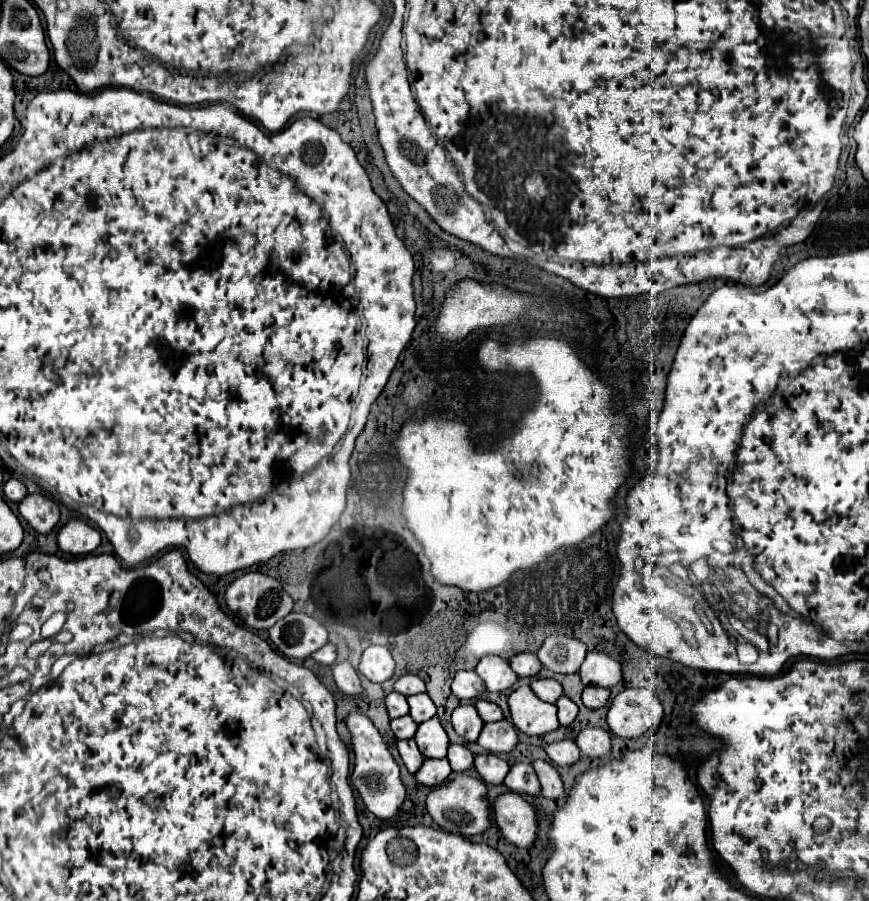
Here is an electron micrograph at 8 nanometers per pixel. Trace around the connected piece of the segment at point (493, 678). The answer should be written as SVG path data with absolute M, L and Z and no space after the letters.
M496 656L482 658L476 666L476 674L484 680L490 692L508 690L518 680L516 672L510 670L510 664L504 658L496 658Z

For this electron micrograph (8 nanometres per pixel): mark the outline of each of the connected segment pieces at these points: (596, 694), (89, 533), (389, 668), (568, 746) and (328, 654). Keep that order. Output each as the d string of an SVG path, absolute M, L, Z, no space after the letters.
M588 686L584 688L582 702L586 708L602 708L610 698L610 688L600 688L600 686Z
M70 520L58 532L58 548L72 556L84 556L98 548L100 532L82 520Z
M368 646L362 652L358 670L372 682L384 682L394 674L394 658L386 646Z
M568 738L552 742L544 746L544 750L550 756L550 760L558 766L572 766L580 758L580 748L576 746L574 740L568 740Z
M326 644L326 646L322 646L320 650L316 650L310 658L314 658L318 664L330 666L330 664L334 664L334 660L336 660L336 646L334 646L334 644Z

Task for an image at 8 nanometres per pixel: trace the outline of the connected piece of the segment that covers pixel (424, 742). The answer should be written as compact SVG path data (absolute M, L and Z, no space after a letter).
M436 716L418 726L414 740L416 740L420 752L424 754L424 758L444 758L448 744L450 744L446 730L442 728L442 724Z

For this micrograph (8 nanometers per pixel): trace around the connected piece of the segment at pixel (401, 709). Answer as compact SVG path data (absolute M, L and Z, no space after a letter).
M390 692L384 702L386 702L386 708L388 708L390 718L398 718L398 716L408 714L408 702L406 702L406 696L402 696L402 694Z

